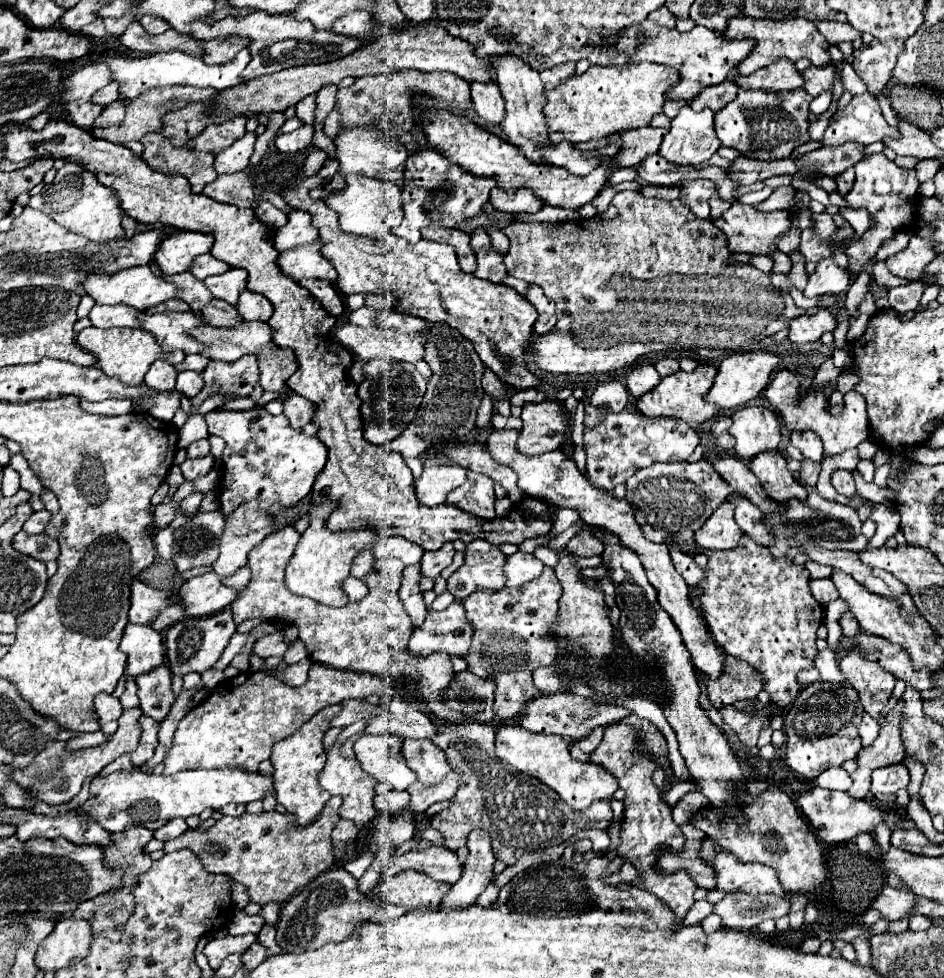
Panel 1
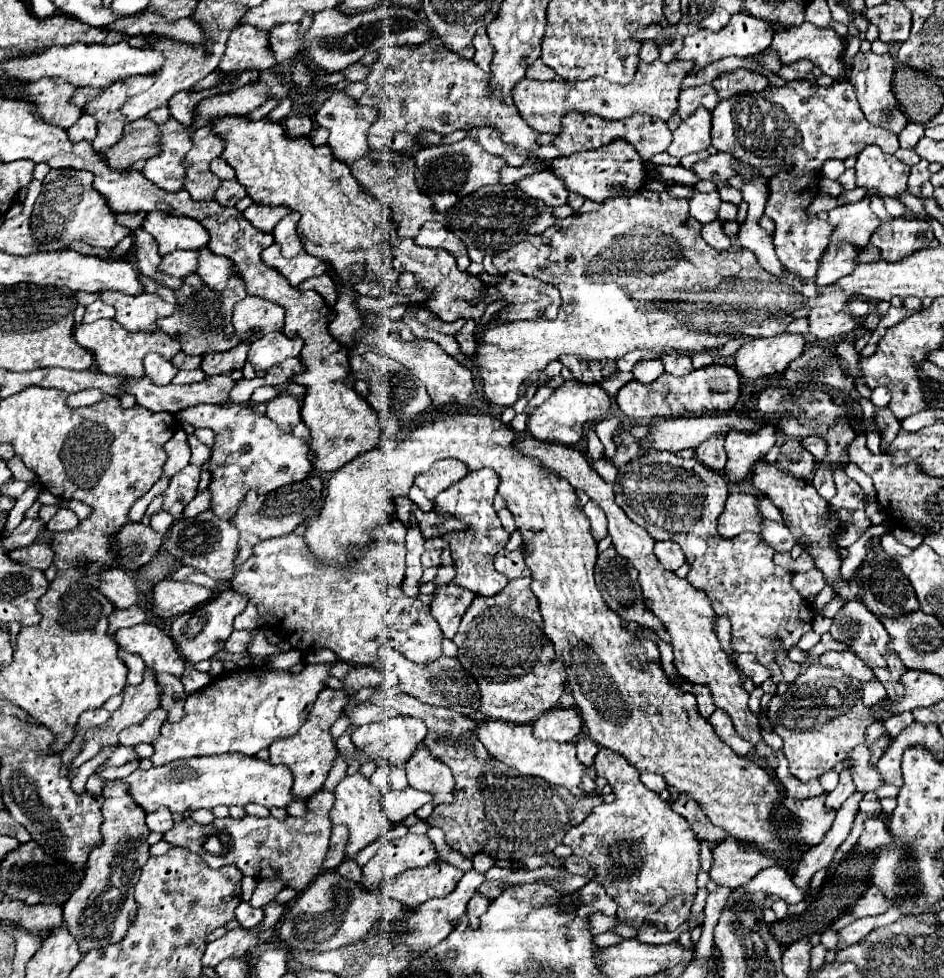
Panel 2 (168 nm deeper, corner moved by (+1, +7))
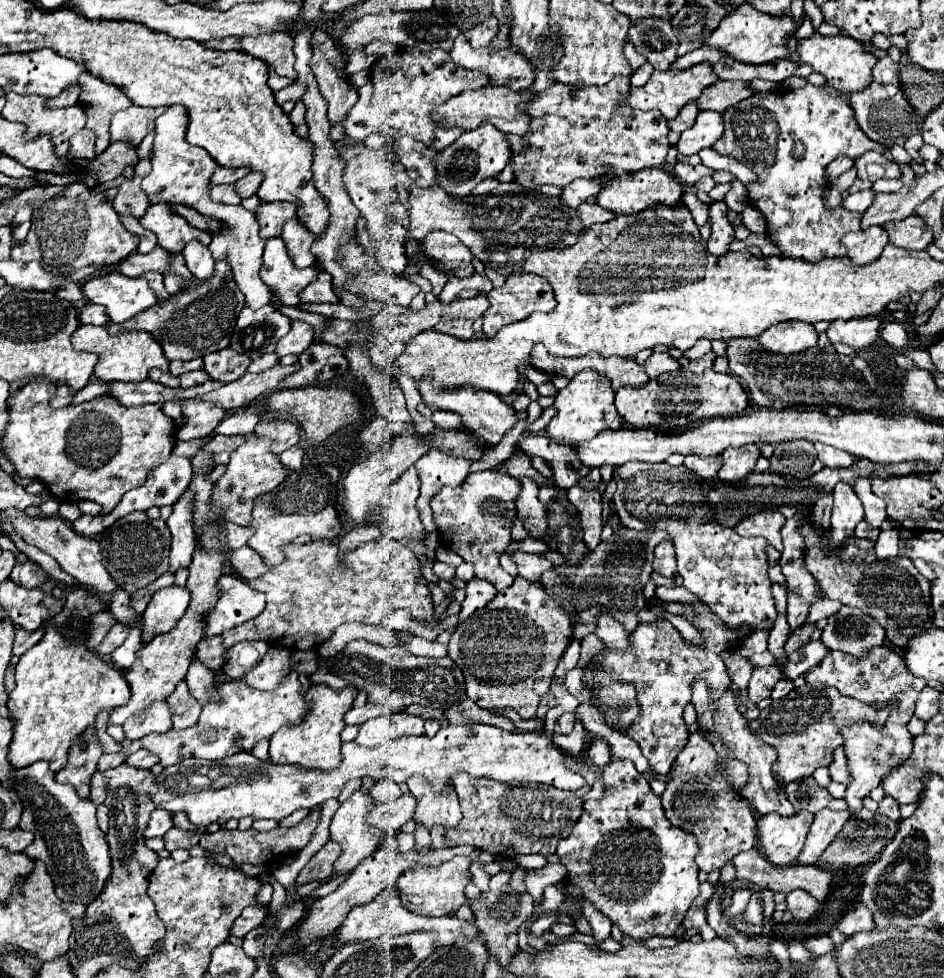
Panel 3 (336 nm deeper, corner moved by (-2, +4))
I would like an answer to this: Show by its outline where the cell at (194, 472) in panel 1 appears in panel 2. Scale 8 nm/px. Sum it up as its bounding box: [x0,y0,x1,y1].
[163,465,201,519]

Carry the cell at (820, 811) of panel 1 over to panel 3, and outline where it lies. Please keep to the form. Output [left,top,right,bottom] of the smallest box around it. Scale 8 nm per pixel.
[758,812,812,866]

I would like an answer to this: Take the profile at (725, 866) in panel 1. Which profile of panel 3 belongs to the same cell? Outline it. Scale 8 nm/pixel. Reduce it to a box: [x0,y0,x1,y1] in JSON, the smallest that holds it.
[786,890,822,922]

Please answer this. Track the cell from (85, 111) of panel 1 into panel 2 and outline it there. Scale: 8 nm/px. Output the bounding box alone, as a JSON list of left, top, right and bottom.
[67,113,97,141]

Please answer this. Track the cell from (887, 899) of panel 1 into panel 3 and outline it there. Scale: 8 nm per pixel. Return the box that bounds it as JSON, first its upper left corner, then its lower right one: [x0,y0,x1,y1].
[838,902,876,936]

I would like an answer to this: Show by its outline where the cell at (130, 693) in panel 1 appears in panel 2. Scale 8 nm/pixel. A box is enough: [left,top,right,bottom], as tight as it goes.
[121,649,145,685]

